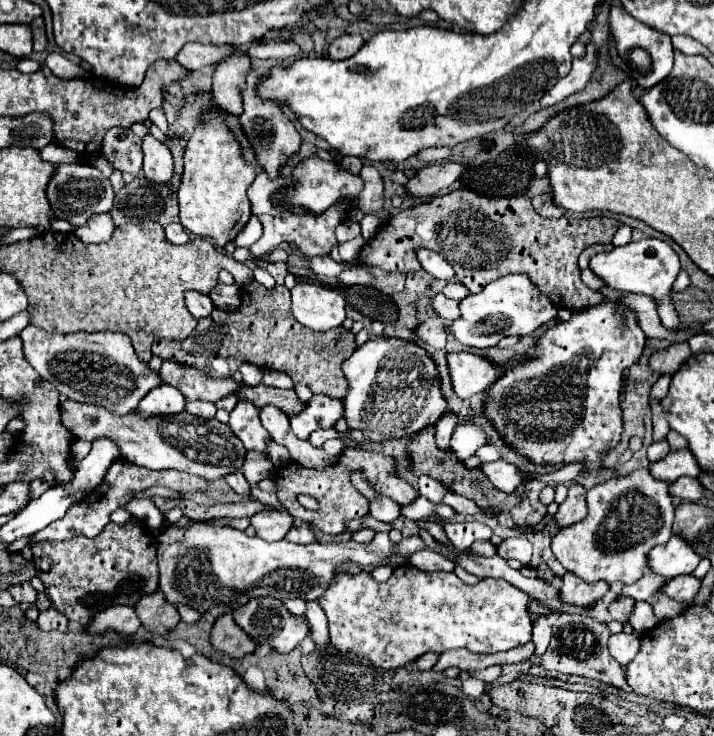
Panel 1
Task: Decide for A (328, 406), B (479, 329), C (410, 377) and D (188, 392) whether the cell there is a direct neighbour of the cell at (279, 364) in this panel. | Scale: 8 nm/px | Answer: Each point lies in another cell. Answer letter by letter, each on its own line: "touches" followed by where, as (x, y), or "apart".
A: touches (328, 396)
B: apart
C: touches (343, 373)
D: touches (196, 369)

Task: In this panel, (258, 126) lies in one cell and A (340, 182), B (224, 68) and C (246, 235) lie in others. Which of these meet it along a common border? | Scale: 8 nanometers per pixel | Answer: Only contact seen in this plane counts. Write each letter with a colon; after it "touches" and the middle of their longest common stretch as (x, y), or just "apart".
A: touches (269, 177)
B: touches (241, 93)
C: apart

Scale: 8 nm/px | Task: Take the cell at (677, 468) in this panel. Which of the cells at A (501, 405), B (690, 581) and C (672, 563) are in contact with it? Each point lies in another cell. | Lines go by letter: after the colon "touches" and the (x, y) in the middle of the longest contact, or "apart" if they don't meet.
A: apart
B: apart
C: apart

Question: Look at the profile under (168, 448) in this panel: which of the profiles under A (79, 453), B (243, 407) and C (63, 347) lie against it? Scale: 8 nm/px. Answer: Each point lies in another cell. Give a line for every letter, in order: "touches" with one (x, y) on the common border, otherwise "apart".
A: touches (83, 440)
B: touches (237, 437)
C: touches (101, 406)

